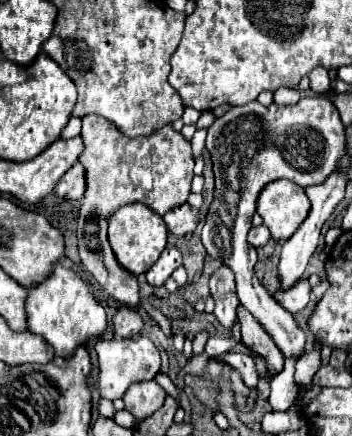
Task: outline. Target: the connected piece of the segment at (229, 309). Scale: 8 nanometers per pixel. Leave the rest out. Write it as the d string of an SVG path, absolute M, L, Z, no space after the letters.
M222 266L218 272L212 274L210 278L210 294L216 302L214 316L218 322L230 330L236 324L236 306L238 306L238 296L236 296L236 282L232 276L232 270L228 266Z

